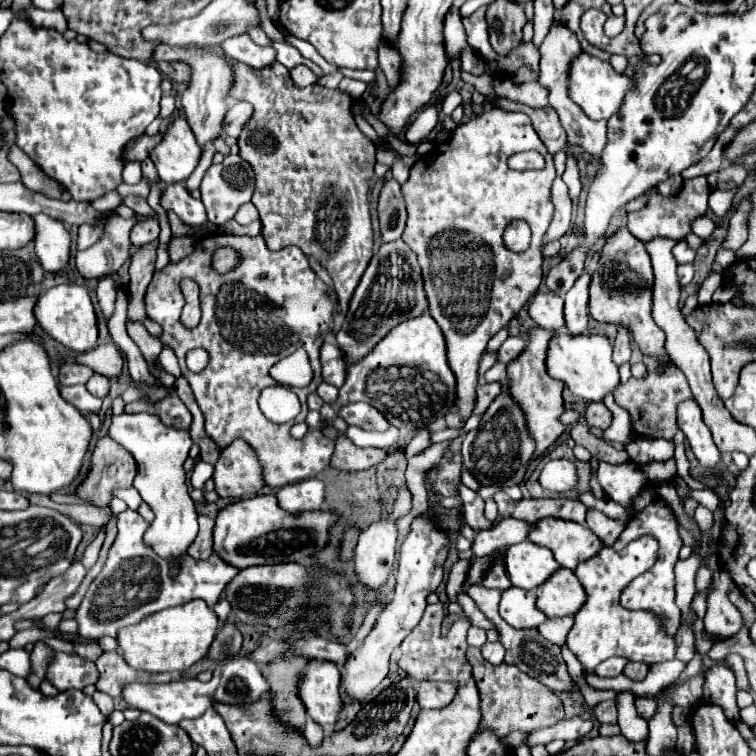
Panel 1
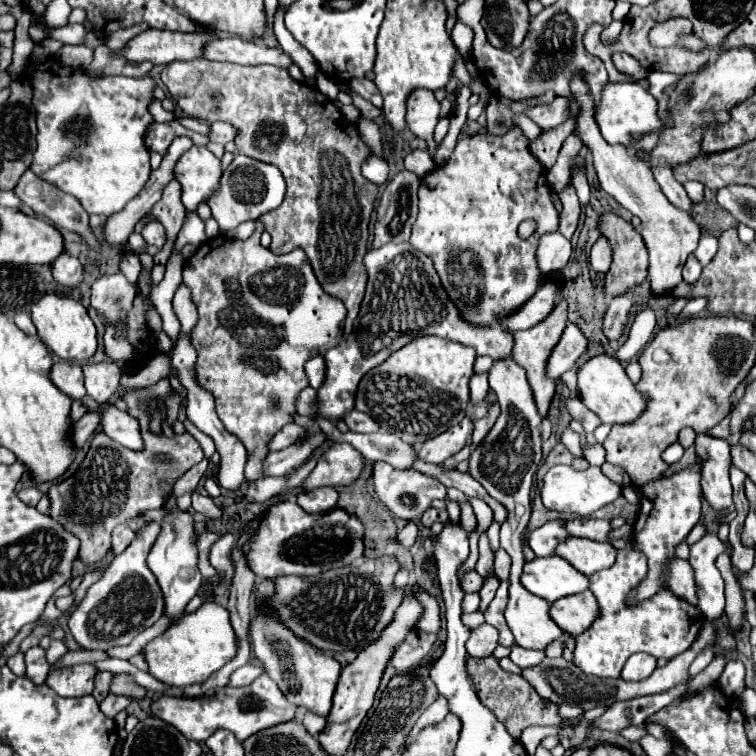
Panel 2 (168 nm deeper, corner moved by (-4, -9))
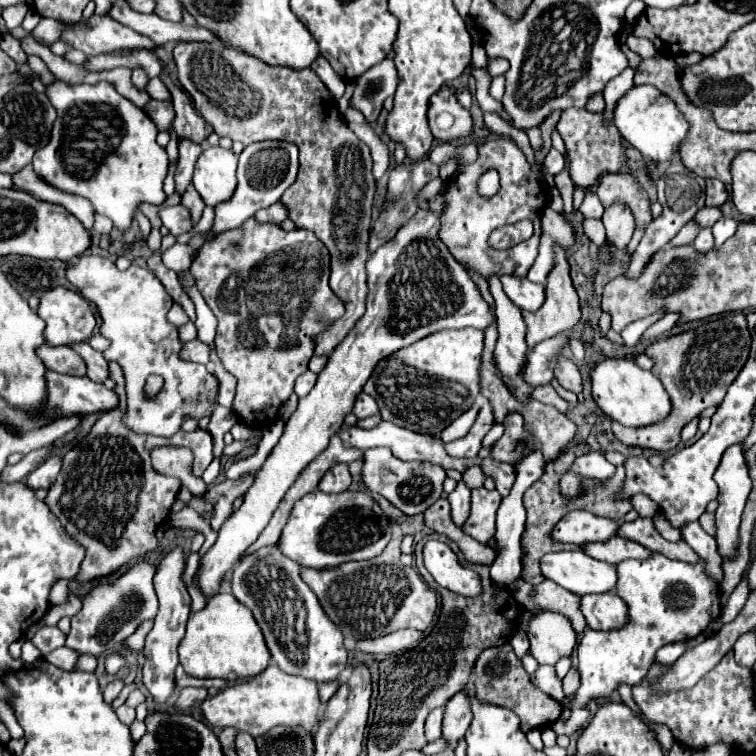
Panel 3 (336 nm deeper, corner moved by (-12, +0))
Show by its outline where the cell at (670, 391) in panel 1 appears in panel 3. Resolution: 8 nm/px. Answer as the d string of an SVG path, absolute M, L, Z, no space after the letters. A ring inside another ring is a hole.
M742 311L722 315L718 319L706 321L692 331L684 331L670 337L660 337L646 347L646 355L654 359L652 373L662 381L670 399L672 411L664 421L646 427L624 427L612 421L614 437L628 447L650 449L654 453L668 453L680 443L680 431L706 407L718 407L726 395L726 389L742 371L750 353L750 331L746 315Z

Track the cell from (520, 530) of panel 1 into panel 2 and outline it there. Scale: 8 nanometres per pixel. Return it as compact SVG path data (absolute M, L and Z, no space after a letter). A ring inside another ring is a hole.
M554 520L554 522L546 522L542 528L534 530L528 538L528 544L536 552L536 556L554 556L556 546L568 538L570 538L570 532L566 530L566 522Z

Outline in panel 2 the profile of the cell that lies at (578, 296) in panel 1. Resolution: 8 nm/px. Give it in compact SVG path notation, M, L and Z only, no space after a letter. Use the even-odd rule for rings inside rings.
M574 324L566 326L560 342L556 344L556 348L552 348L552 356L548 358L546 376L554 378L554 380L560 378L586 352L586 346L588 346L588 340L580 332L580 328Z

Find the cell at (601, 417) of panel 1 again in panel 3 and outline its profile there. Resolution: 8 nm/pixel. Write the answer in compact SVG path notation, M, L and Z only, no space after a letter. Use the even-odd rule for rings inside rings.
M562 355L562 357L558 359L558 365L556 365L554 375L556 375L558 383L560 383L564 389L568 389L568 391L572 391L572 393L576 393L576 395L582 393L582 377L580 377L580 371L578 371L578 367L576 367L568 357Z

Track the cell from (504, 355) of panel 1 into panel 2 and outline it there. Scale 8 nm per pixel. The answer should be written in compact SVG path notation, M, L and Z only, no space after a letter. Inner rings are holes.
M410 242L384 244L378 250L370 250L364 256L364 266L368 272L368 286L354 330L324 354L326 378L316 392L318 410L314 422L316 418L328 418L330 422L342 420L344 414L354 408L354 396L362 376L418 336L456 340L464 346L472 346L478 356L486 354L492 360L502 360L512 354L514 338L510 332L504 332L498 324L480 328L460 318L460 310L456 310L456 304L448 300L432 260L424 252L412 248Z

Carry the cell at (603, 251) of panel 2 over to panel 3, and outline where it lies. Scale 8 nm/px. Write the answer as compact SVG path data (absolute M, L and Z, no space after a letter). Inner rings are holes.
M614 203L610 209L602 215L604 227L606 227L606 239L612 245L612 251L622 251L634 233L634 219L628 207Z

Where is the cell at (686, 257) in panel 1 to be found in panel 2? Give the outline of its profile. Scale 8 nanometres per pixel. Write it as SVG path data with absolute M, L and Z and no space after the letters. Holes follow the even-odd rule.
M706 234L706 236L700 238L700 244L698 244L694 256L698 258L698 262L700 262L702 266L706 266L706 264L716 256L716 252L718 252L718 238Z

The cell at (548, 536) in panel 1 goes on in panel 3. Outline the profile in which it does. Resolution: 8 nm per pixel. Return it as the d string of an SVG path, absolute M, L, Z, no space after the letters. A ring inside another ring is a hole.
M618 535L610 537L608 541L586 543L586 545L582 545L582 551L588 553L588 557L592 557L592 559L606 561L612 565L616 565L624 559L648 559L648 553L650 553L640 543L630 541L630 539L622 539Z

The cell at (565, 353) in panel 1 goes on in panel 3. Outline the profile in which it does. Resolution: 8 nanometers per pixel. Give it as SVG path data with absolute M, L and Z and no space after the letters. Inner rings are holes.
M604 359L596 363L592 369L592 397L606 415L626 427L658 423L672 407L662 383L650 371L640 369L632 359Z

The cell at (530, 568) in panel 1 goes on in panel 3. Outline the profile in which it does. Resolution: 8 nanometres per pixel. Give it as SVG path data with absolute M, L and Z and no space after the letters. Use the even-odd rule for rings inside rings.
M558 551L558 553L548 553L540 561L542 575L560 587L568 589L574 595L588 595L588 593L606 593L616 587L616 567L608 565L604 561L596 561L588 557L582 551Z

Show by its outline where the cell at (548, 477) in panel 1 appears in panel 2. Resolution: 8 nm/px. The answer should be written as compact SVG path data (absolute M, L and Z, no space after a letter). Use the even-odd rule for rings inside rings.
M554 466L544 476L542 486L542 502L548 510L564 512L564 514L576 514L576 516L590 516L598 508L610 504L620 496L622 488L614 484L610 478L606 478L600 468L588 468L584 472L574 470L572 466Z

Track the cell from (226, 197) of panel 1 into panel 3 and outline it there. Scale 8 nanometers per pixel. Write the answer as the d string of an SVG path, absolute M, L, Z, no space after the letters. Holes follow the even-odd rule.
M260 141L248 145L238 157L238 187L234 195L216 207L216 219L212 227L212 235L220 231L236 229L246 219L250 219L258 209L270 207L276 203L282 193L296 181L298 175L298 149L286 141Z

